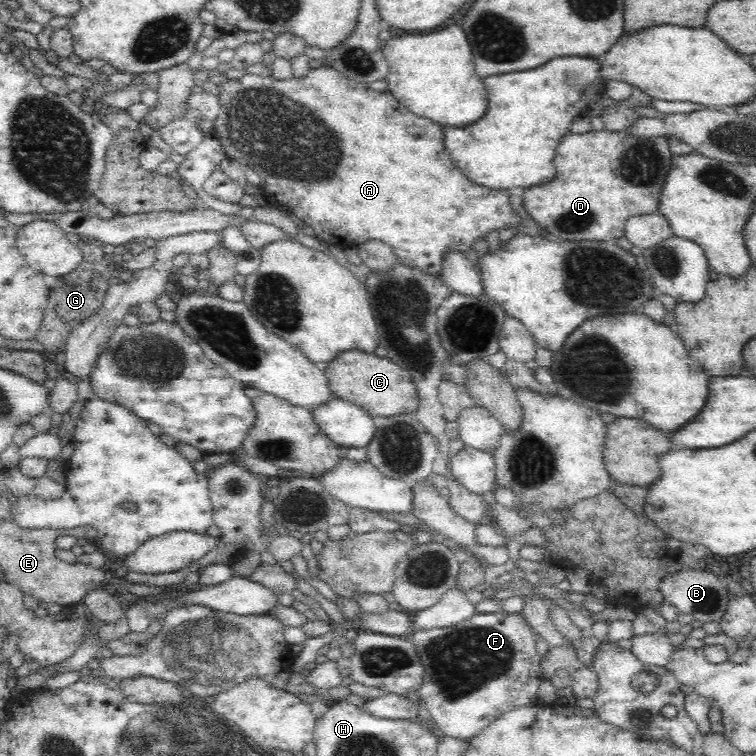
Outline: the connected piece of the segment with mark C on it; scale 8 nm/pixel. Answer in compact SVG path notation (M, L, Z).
M350 348L350 350L338 352L328 364L321 367L326 379L328 379L331 394L358 405L370 416L394 416L394 414L416 412L418 408L418 395L416 395L410 373L392 362L388 356L380 357L376 353Z

